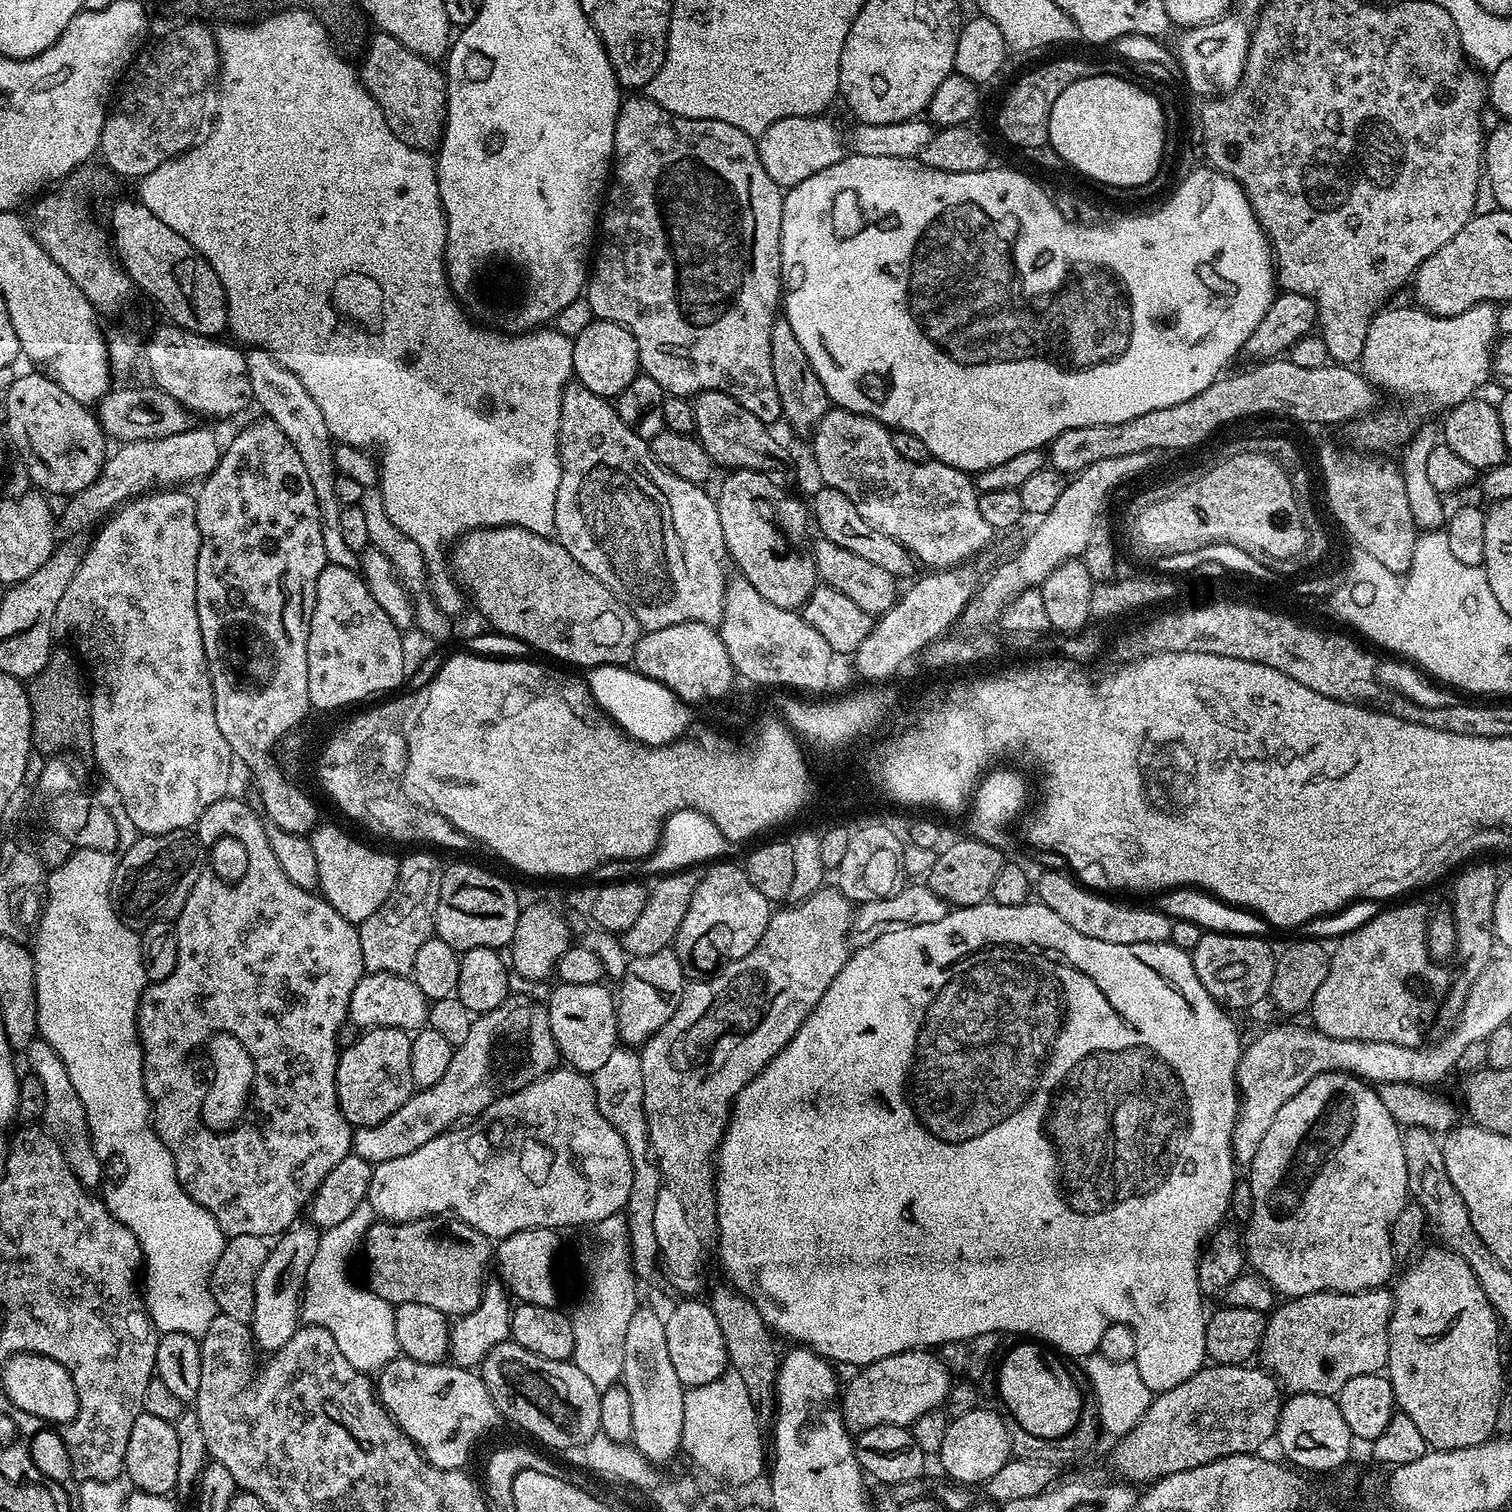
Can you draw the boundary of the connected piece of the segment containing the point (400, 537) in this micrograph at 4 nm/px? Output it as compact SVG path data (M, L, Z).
M379 487L365 488L358 506L366 514L366 527L370 534L371 547L381 551L389 559L398 579L415 597L415 627L433 641L446 639L450 618L436 605L436 601L432 599L431 595L425 594L430 584L428 561L422 554L422 550L418 550L418 542L414 542L414 538L406 538L406 534L402 534L402 530L398 530L398 526L394 526L394 522L390 522L390 514L386 514L386 502L382 498Z

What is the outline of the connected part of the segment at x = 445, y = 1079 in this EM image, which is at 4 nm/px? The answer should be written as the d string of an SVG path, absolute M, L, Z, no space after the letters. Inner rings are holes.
M509 995L503 1004L473 1019L466 1042L453 1051L449 1069L434 1086L413 1091L412 1097L386 1122L356 1128L352 1152L372 1166L414 1154L418 1146L426 1146L441 1132L449 1131L465 1118L479 1117L494 1101L547 1076L557 1067L556 1060L558 1053L548 1025L547 1007L541 1001L539 1004L524 996Z

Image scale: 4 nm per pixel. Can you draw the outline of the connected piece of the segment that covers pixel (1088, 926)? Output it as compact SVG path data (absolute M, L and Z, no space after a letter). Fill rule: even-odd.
M1044 872L1035 877L1034 892L1039 903L1045 904L1066 926L1074 926L1078 934L1098 942L1115 944L1163 944L1170 941L1172 917L1151 908L1131 908L1128 904L1115 904L1104 896L1095 896L1088 888L1075 884L1064 872Z

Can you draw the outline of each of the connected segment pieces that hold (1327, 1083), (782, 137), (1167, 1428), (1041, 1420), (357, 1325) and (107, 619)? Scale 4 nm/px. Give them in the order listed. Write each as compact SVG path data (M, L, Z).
M1324 1072L1321 1076L1306 1082L1306 1086L1302 1086L1302 1090L1298 1090L1298 1094L1287 1100L1282 1110L1278 1110L1278 1114L1274 1114L1274 1122L1270 1130L1266 1130L1266 1138L1262 1138L1258 1152L1254 1154L1250 1165L1254 1206L1252 1223L1246 1232L1246 1260L1251 1271L1263 1278L1284 1298L1309 1296L1315 1292L1367 1292L1369 1288L1385 1287L1389 1283L1387 1280L1393 1279L1392 1224L1398 1217L1398 1212L1410 1200L1401 1135L1401 1125L1397 1124L1394 1118L1390 1118L1386 1106L1382 1106L1379 1093L1365 1081L1347 1072Z
M827 115L819 116L795 116L794 118L782 118L778 122L774 122L774 126L770 126L756 140L756 149L758 150L758 158L762 162L762 170L766 170L766 174L770 174L770 178L777 184L781 190L787 190L798 186L798 182L806 182L806 178L810 178L814 174L818 174L822 170L826 170L830 166L834 166L846 155L846 136L840 133L840 128L832 120L827 120Z
M1209 1363L1199 1368L1190 1378L1186 1378L1186 1382L1178 1382L1174 1390L1159 1393L1146 1414L1142 1414L1140 1421L1113 1443L1116 1445L1108 1456L1108 1464L1112 1467L1111 1475L1133 1486L1148 1486L1161 1480L1163 1476L1178 1474L1182 1470L1190 1470L1194 1466L1209 1464L1227 1456L1259 1453L1260 1447L1276 1435L1282 1388L1271 1372L1260 1366L1252 1367Z
M1020 1342L1017 1348L1012 1348L1008 1353L1003 1353L1002 1359L998 1364L998 1372L1000 1368L1000 1400L1008 1407L1007 1415L1011 1417L1015 1423L1022 1426L1022 1430L1026 1430L1030 1434L1034 1434L1038 1438L1046 1438L1047 1440L1057 1440L1060 1436L1065 1436L1068 1431L1078 1422L1080 1417L1080 1409L1082 1407L1082 1399L1080 1400L1080 1388L1076 1385L1076 1380L1070 1373L1064 1369L1065 1361L1058 1358L1055 1351L1049 1350L1047 1347L1041 1346L1036 1342Z
M363 1202L355 1206L348 1218L338 1225L330 1226L320 1232L318 1251L308 1267L304 1279L304 1290L300 1315L304 1324L317 1324L320 1328L330 1330L338 1350L358 1371L365 1374L379 1373L390 1361L397 1359L400 1347L394 1334L395 1307L378 1298L367 1287L355 1284L348 1277L348 1263L352 1255L357 1255L363 1245L364 1236L369 1226L377 1219L372 1205Z
M160 490L155 494L145 494L139 498L133 498L115 509L99 525L99 528L100 533L93 538L92 545L90 543L87 545L82 562L78 566L70 586L66 586L66 594L62 594L62 602L58 602L54 624L59 631L61 628L62 631L72 635L72 640L76 643L77 648L75 651L81 657L84 655L88 659L88 668L92 671L88 701L92 752L96 755L96 760L100 763L105 778L112 783L113 790L120 795L118 800L124 806L126 814L130 816L138 832L145 836L188 830L199 821L200 816L207 808L214 806L214 802L223 800L229 795L228 779L232 776L232 764L234 765L230 746L226 742L226 738L222 738L222 730L218 730L212 679L208 673L208 663L202 646L202 630L198 626L196 567L200 553L200 531L196 521L196 496L192 494L187 496L184 490Z

